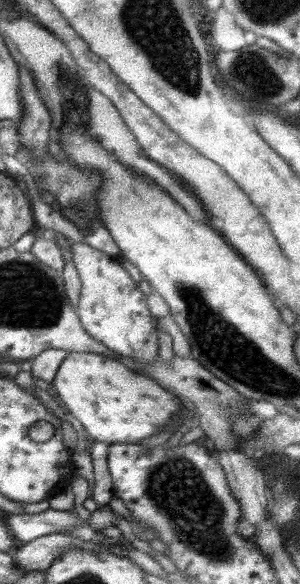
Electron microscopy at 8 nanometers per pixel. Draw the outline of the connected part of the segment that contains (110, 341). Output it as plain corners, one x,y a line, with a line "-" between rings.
67,241
82,281
75,310
83,329
117,355
136,359
139,363
152,363
158,357
158,338
143,286
137,284
109,254
84,241

